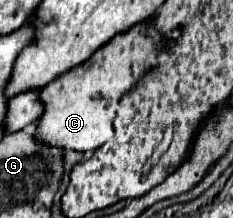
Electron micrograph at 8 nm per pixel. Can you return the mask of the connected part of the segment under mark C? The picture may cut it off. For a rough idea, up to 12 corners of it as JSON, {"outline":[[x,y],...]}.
{"outline":[[151,21],[41,93],[33,137],[95,151],[119,101],[155,63]]}

